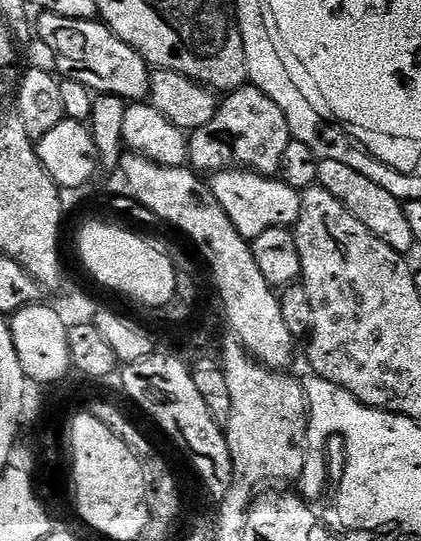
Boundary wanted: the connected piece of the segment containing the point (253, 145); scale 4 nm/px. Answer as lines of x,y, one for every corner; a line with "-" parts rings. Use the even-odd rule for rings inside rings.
253,86
237,88
219,103
212,122
208,122
208,126
200,126
200,130
190,136
189,163
202,174
245,168
273,177
282,171
284,150
288,150
291,139
284,110
280,110
268,94

